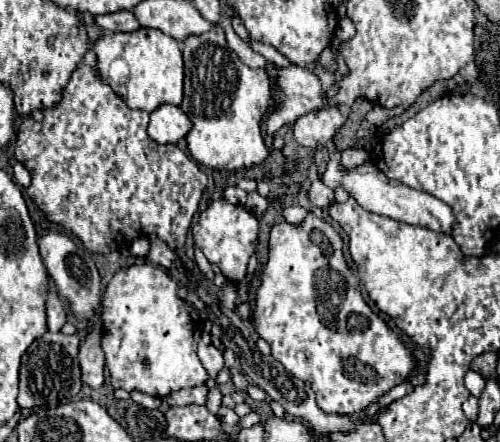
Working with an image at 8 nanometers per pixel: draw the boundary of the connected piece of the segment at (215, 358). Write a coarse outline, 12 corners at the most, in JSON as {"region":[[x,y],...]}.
{"region":[[208,334],[198,342],[198,358],[210,378],[224,368],[222,352]]}

